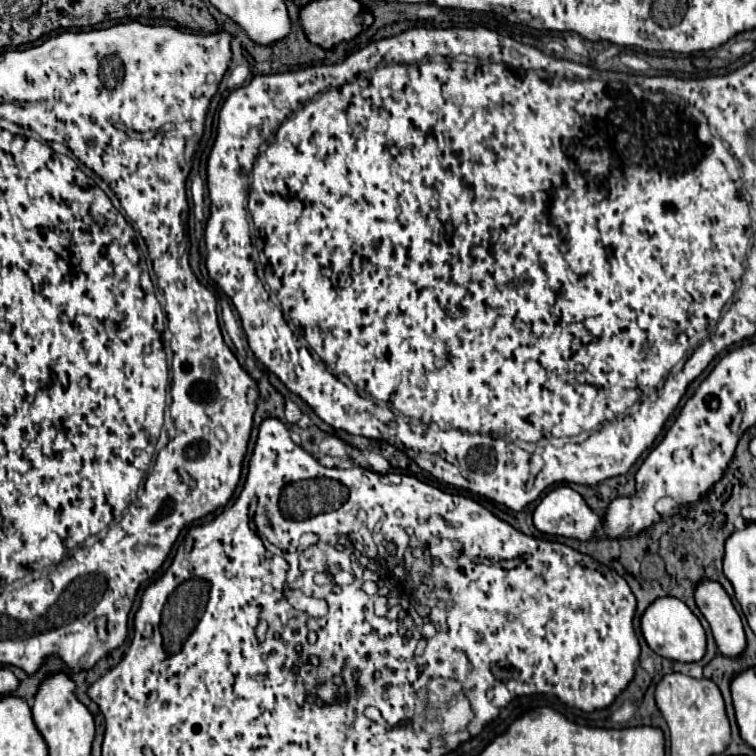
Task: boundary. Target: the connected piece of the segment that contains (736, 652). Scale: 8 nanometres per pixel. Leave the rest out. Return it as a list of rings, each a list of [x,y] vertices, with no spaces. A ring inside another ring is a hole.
[[[702,582],[696,588],[696,604],[712,628],[718,652],[740,658],[746,650],[746,636],[740,614],[724,588],[718,582]]]

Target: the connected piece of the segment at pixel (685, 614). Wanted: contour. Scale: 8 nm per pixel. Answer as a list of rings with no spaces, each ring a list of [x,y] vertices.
[[[666,596],[666,598],[652,602],[648,606],[648,610],[644,612],[640,626],[642,626],[642,634],[648,642],[648,646],[658,656],[664,656],[664,658],[670,658],[676,662],[698,662],[706,654],[704,628],[700,624],[700,620],[692,614],[692,610],[682,600]]]

